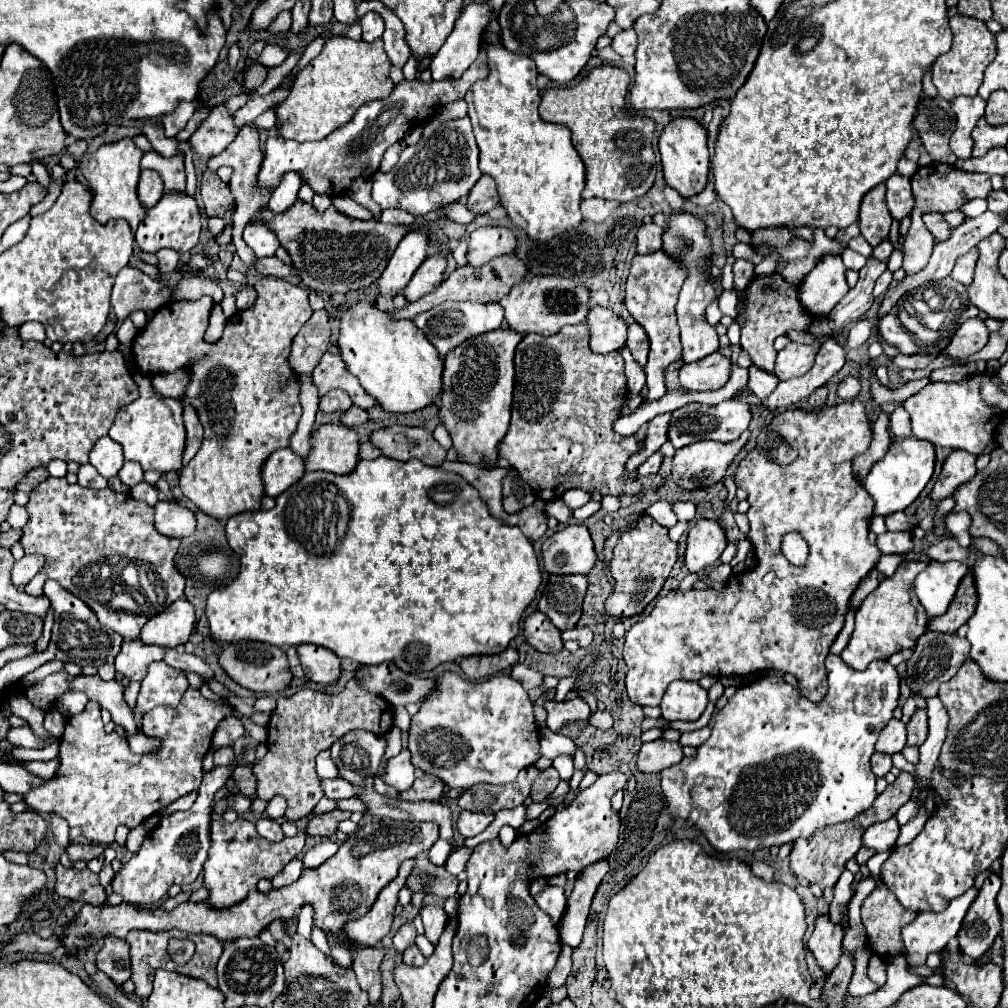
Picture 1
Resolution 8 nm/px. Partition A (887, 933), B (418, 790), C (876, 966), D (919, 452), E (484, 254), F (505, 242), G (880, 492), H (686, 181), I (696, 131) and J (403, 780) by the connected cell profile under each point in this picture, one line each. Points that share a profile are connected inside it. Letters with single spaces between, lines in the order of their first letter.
A
B
C
D G
E F
H I
J

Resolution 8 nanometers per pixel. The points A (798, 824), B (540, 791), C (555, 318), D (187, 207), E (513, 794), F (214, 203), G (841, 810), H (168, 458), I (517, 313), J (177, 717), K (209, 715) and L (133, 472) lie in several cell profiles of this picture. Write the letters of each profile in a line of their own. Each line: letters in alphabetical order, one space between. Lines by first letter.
A G
B
C I
D
E
F
H
J K
L

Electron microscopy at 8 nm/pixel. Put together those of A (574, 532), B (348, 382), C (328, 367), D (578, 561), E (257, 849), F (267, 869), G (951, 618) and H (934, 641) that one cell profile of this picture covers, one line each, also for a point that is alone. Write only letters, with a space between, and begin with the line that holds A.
A D
B C
E F
G
H

